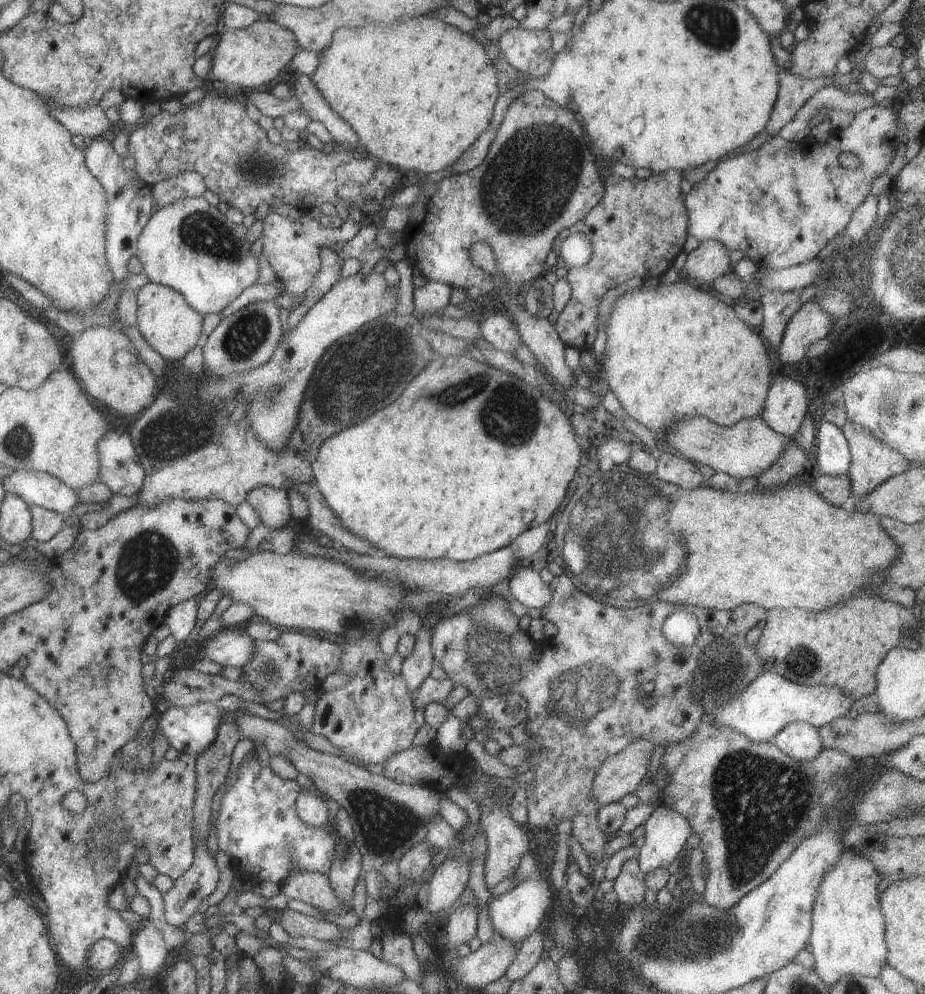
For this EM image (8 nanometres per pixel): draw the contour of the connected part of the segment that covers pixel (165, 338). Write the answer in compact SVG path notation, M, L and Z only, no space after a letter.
M147 283L135 290L136 327L147 343L164 359L182 359L197 346L202 329L202 314L193 310L176 290L157 283Z

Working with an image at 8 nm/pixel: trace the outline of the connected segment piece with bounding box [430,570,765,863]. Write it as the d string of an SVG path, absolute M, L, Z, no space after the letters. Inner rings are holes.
M567 570L554 576L548 587L551 589L550 601L540 608L540 616L557 627L551 638L535 642L517 625L518 618L511 613L509 601L495 593L469 610L458 611L451 616L439 614L439 621L430 631L432 657L444 670L447 679L452 680L453 684L465 686L468 694L477 700L505 693L519 694L524 698L527 708L522 723L529 736L525 742L540 743L525 758L528 770L533 772L526 790L527 822L534 829L552 831L562 818L567 818L572 824L570 833L578 840L587 857L593 857L589 858L589 862L605 863L605 858L601 857L609 838L599 830L596 819L598 804L590 797L591 785L602 762L637 737L652 737L657 745L663 747L687 738L698 725L703 712L689 694L693 668L697 666L699 670L697 662L700 662L700 654L706 651L713 637L746 633L761 618L765 618L765 610L757 604L740 604L731 610L719 610L663 601L641 602L632 609L620 609L596 601L587 594L587 590L579 590L579 580L567 574ZM675 611L688 612L699 623L698 635L689 646L675 646L663 636L662 624ZM649 680L654 682L654 691L650 694L653 704L645 708L635 690L639 682Z

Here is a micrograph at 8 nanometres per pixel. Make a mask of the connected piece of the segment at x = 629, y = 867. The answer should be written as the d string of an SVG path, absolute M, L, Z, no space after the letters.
M629 858L620 866L618 875L614 878L611 899L623 907L643 905L643 892L646 888L644 875L639 870L637 859Z

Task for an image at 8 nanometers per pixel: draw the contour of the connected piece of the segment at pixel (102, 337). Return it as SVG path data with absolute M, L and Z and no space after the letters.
M95 325L73 336L69 346L71 370L93 400L99 400L119 416L135 417L146 409L161 390L149 367L139 358L129 337L116 327Z

